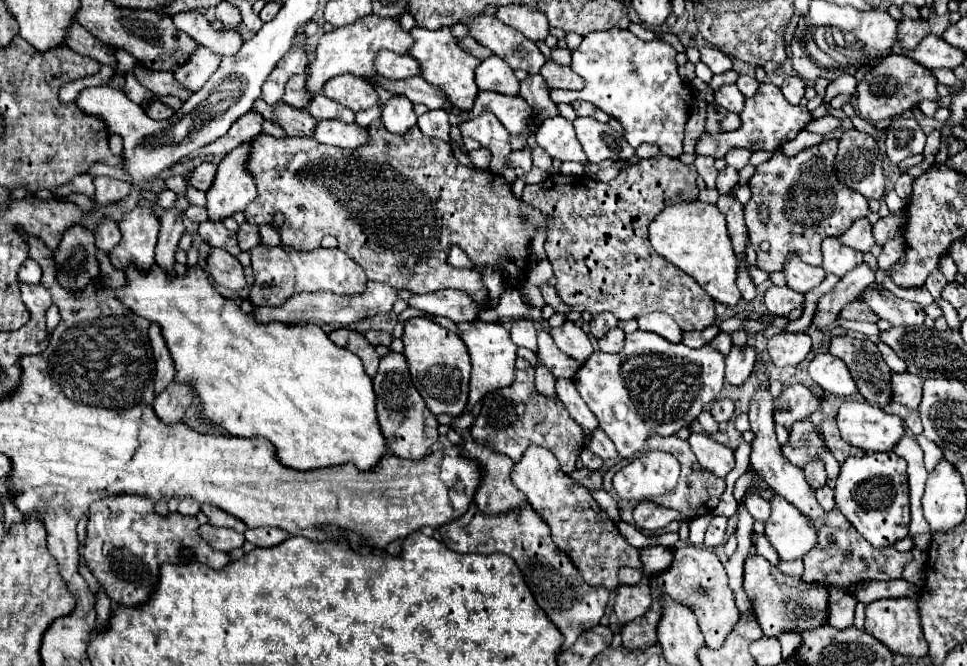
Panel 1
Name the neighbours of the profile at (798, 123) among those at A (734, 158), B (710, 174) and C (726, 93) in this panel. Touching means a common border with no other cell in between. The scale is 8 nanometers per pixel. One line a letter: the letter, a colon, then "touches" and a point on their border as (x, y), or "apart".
A: touches (737, 146)
B: touches (706, 155)
C: touches (744, 106)

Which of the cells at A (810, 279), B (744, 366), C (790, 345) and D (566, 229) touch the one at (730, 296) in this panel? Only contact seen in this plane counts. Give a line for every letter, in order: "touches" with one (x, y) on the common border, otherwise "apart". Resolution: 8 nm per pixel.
A: apart
B: apart
C: apart
D: touches (666, 258)

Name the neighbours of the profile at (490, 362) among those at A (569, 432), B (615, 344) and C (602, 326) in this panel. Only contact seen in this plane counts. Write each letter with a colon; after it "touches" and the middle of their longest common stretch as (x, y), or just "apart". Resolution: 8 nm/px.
A: touches (504, 386)
B: apart
C: apart

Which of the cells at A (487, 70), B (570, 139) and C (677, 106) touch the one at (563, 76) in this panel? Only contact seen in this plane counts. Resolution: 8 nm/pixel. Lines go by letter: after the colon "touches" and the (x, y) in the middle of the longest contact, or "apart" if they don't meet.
A: apart
B: apart
C: touches (573, 89)

